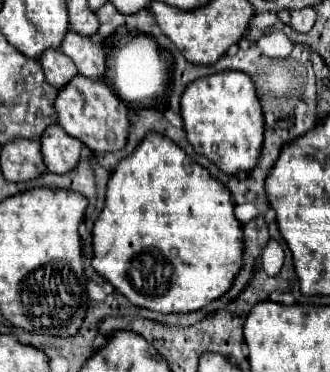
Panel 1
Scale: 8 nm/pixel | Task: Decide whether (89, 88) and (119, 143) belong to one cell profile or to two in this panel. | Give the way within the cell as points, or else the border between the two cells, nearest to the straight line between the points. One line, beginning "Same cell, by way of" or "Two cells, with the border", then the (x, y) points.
Same cell, by way of (104, 94), (111, 115), (121, 141)

